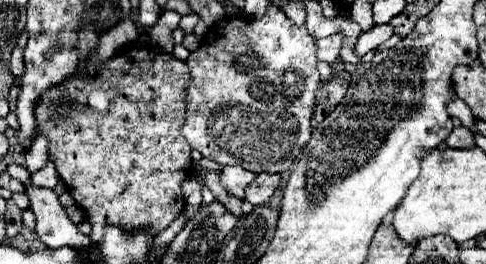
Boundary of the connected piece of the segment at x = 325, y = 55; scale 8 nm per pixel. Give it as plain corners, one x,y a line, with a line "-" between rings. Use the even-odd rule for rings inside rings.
333,33
331,37
325,37
325,39
319,39
317,41
317,47
319,47
319,53
317,53
317,59
319,61
327,61
327,63
335,63
339,59
339,45
343,41
339,41
339,33

